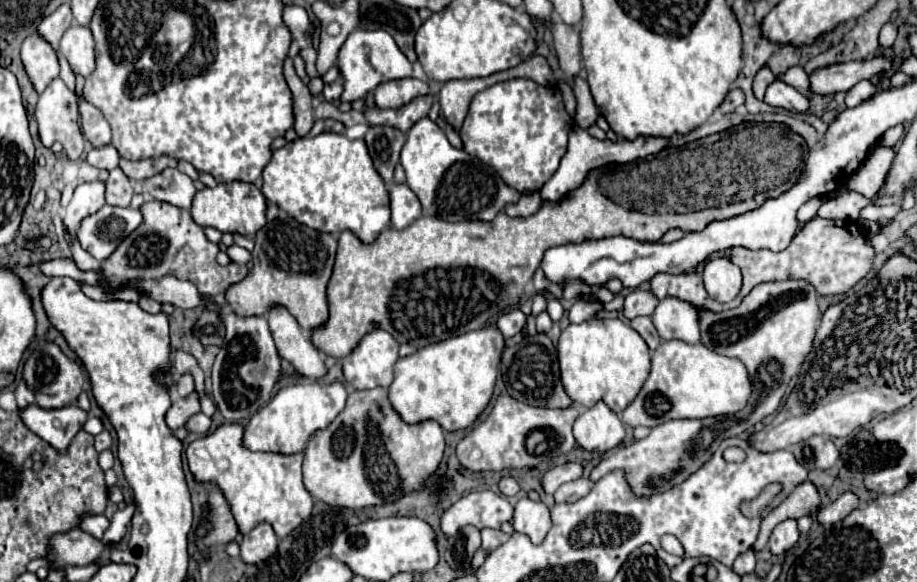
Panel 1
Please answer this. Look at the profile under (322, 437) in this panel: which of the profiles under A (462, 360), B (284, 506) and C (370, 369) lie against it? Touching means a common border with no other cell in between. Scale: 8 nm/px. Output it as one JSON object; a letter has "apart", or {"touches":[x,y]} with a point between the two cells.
{"A":{"touches":[409,423]},"B":{"touches":[302,479]},"C":{"touches":[369,388]}}

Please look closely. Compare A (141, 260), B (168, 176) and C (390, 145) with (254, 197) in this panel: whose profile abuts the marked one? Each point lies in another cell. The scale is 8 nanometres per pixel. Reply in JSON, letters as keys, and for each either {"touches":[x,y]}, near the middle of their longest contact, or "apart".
{"A":{"touches":[195,221]},"B":{"touches":[192,200]},"C":"apart"}

